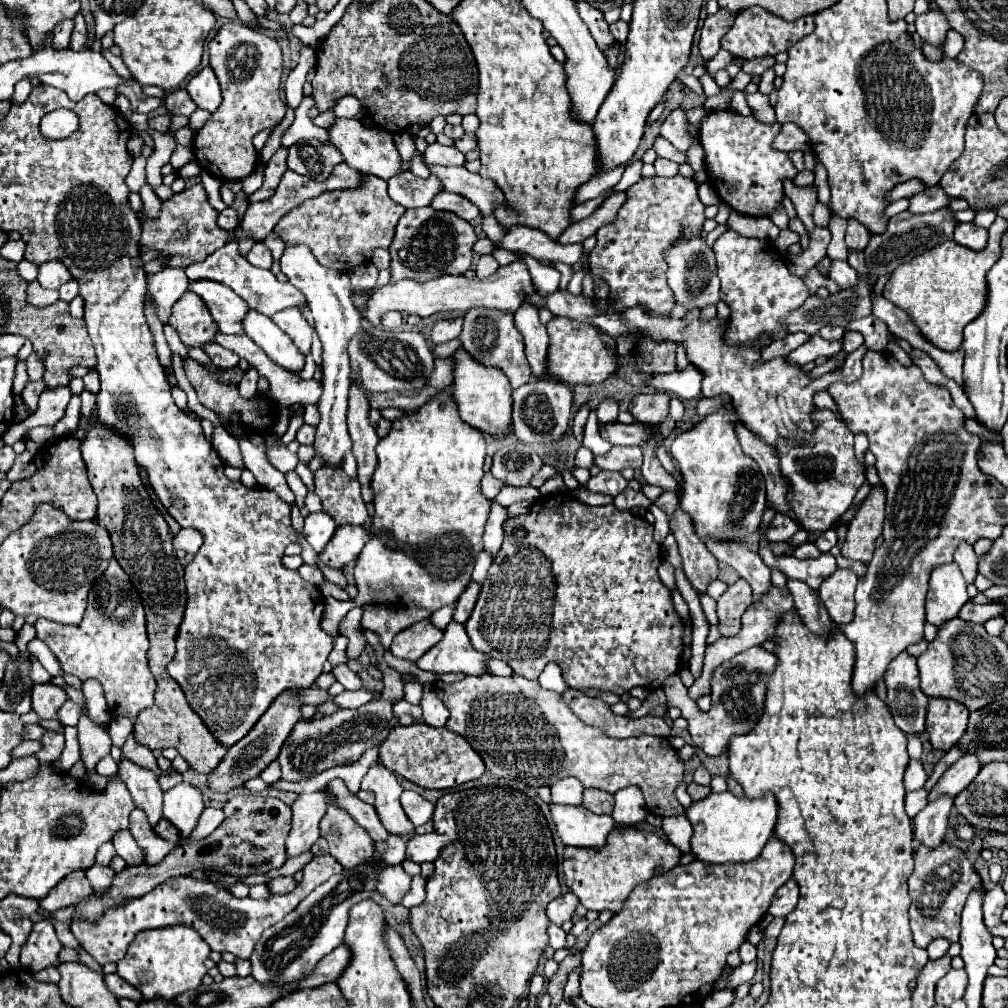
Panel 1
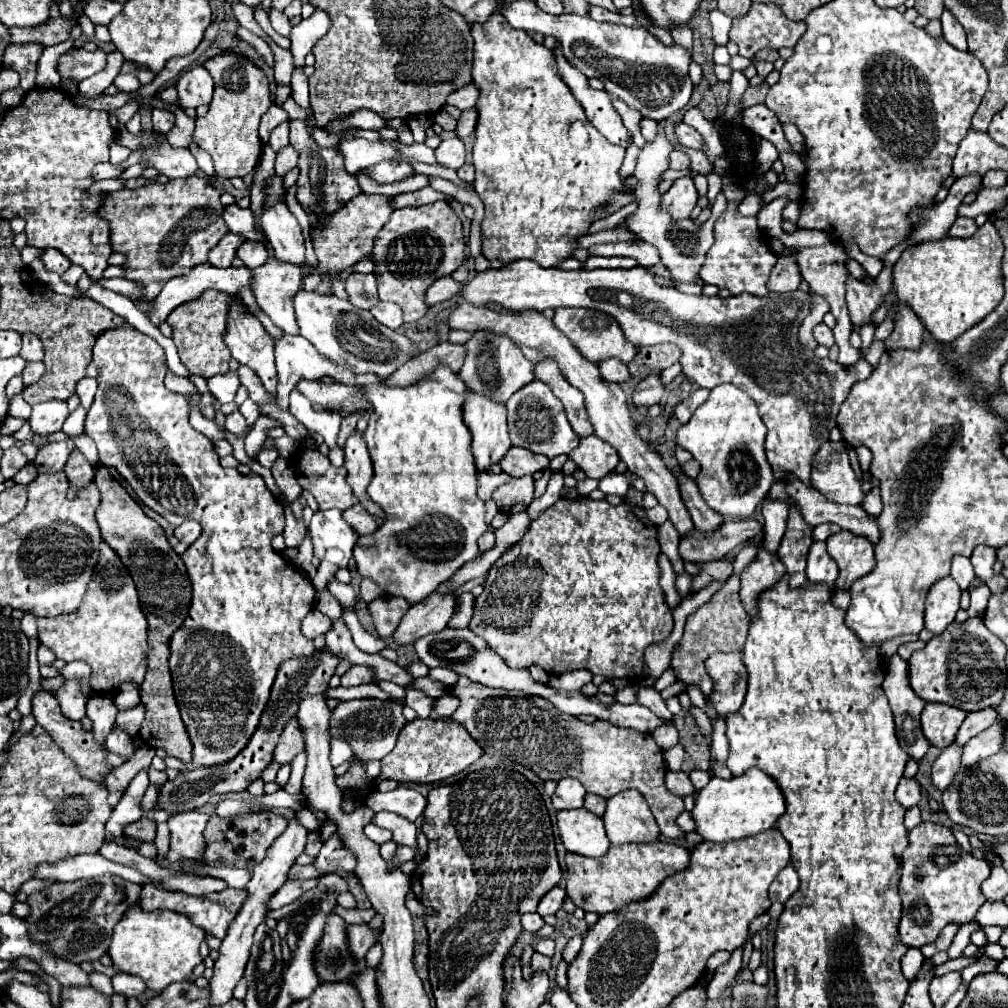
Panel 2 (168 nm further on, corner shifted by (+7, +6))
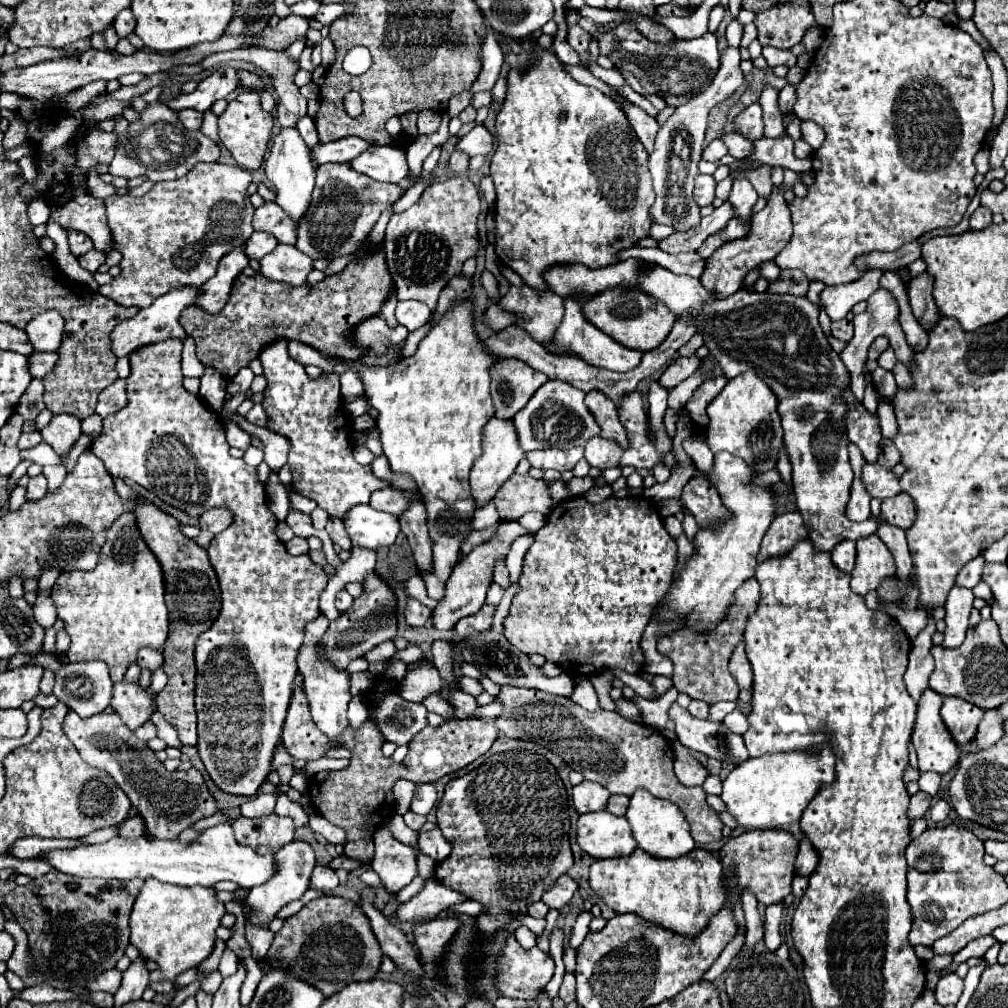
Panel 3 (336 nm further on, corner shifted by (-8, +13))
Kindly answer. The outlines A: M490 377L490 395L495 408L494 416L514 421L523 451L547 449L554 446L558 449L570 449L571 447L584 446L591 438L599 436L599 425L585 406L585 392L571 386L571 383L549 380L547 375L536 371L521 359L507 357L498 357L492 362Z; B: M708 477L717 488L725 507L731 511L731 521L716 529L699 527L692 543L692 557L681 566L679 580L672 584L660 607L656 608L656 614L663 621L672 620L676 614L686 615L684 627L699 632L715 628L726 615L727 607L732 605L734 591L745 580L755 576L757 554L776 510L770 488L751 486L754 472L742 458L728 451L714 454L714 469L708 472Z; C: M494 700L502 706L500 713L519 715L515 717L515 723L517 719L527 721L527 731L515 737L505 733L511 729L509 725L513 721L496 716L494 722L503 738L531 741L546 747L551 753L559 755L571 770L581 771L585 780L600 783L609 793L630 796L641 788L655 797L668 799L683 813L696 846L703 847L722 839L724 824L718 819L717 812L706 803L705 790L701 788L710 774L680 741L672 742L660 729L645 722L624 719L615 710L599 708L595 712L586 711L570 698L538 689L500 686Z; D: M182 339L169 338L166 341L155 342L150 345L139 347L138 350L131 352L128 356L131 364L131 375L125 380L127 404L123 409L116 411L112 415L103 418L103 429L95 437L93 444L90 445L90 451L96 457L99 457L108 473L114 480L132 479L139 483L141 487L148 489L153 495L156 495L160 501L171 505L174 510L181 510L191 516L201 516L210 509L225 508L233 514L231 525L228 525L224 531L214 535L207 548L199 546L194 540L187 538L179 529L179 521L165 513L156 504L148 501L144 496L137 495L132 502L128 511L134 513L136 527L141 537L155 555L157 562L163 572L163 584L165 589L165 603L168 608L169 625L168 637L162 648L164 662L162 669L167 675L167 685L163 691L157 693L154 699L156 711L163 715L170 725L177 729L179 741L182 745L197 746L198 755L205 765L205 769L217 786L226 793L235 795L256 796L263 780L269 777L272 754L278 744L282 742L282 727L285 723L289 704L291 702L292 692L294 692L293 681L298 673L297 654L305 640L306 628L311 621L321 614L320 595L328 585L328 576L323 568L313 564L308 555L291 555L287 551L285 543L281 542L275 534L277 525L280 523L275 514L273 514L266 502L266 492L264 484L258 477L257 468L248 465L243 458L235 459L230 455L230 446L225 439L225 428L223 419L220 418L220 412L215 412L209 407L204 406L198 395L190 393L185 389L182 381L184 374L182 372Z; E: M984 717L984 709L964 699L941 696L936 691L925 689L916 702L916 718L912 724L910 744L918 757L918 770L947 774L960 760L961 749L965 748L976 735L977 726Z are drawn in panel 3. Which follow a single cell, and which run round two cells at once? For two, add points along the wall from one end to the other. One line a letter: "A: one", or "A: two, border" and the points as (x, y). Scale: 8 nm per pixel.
A: two, border (548, 380), (527, 400), (512, 419)
B: one
C: two, border (673, 742), (674, 775), (687, 786), (700, 787)
D: two, border (206, 548), (218, 583), (219, 610), (194, 643), (193, 704), (197, 719), (197, 745)
E: two, border (945, 697), (939, 710), (940, 719), (948, 730), (950, 737), (960, 749)

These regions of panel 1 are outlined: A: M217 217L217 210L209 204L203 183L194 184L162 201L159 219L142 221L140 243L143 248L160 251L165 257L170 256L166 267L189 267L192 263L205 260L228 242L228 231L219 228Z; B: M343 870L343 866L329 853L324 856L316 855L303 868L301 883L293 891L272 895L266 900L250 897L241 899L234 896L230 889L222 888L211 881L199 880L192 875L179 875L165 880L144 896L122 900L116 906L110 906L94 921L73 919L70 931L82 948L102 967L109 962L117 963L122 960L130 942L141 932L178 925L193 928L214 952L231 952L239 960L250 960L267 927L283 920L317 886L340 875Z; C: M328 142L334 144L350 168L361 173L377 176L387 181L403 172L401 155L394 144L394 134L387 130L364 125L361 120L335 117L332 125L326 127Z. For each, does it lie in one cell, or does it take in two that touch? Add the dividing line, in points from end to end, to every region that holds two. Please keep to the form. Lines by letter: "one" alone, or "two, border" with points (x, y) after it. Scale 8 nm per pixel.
A: one
B: one
C: one

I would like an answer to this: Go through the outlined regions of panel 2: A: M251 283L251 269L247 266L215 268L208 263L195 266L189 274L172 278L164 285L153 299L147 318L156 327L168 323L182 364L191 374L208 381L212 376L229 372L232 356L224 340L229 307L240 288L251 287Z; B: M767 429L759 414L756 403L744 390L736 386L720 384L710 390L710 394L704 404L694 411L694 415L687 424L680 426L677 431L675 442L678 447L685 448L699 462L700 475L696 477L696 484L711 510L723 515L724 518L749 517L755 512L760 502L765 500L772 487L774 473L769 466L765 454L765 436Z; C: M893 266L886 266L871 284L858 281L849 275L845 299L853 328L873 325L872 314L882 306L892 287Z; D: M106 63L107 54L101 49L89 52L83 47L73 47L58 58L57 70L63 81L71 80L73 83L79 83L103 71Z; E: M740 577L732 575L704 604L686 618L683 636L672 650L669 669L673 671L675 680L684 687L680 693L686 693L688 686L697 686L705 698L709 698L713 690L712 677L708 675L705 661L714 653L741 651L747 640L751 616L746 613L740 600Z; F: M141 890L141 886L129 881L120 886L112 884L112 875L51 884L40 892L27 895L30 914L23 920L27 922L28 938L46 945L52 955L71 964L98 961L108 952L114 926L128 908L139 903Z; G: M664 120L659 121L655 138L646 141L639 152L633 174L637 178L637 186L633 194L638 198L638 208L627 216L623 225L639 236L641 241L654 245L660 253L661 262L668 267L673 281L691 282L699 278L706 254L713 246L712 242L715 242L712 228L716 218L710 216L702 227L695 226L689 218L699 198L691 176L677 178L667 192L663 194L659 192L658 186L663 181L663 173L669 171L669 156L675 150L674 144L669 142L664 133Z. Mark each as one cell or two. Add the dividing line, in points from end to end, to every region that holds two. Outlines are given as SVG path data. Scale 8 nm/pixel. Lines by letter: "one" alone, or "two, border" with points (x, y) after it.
A: two, border (236, 296), (215, 288), (206, 289), (192, 301), (180, 304), (166, 318), (166, 322)
B: one
C: one
D: one
E: one
F: one
G: two, border (663, 194), (661, 205), (674, 219), (689, 218)

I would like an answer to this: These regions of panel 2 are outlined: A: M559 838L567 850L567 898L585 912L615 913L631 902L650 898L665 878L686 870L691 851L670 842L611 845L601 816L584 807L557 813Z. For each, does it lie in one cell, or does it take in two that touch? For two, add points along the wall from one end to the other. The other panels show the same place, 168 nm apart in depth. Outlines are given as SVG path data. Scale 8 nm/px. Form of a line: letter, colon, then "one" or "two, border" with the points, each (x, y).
A: two, border (610, 844), (607, 852), (599, 857), (587, 857), (579, 853), (568, 853)

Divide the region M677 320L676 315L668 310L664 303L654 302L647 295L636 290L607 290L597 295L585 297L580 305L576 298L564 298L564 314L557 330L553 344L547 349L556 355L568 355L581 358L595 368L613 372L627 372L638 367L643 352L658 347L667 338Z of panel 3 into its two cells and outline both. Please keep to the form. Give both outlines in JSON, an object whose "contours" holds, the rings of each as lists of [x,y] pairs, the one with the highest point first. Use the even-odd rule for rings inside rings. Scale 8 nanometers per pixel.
{"contours":[[[[607,290],[585,297],[581,310],[585,320],[603,331],[603,334],[609,335],[624,347],[641,352],[658,347],[667,338],[677,320],[676,315],[664,303],[654,302],[636,290]]],[[[564,298],[562,321],[558,329],[555,330],[553,344],[547,350],[556,355],[581,358],[595,368],[603,368],[603,370],[616,373],[627,372],[638,367],[643,356],[643,352],[624,347],[623,344],[615,342],[615,339],[603,334],[603,331],[585,320],[581,305],[576,298]]]]}

